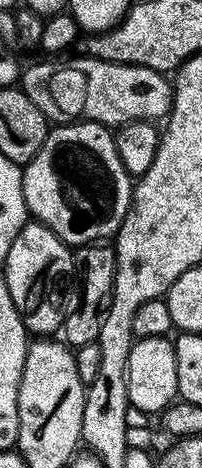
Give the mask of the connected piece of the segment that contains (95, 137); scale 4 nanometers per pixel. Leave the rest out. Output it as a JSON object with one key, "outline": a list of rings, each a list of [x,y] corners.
{"outline":[[[79,120],[51,127],[44,146],[25,165],[22,174],[22,189],[26,199],[27,213],[39,220],[48,230],[55,232],[64,243],[71,246],[97,244],[117,236],[118,227],[124,222],[132,199],[132,178],[120,162],[116,150],[114,132],[105,124],[91,120]]]}

